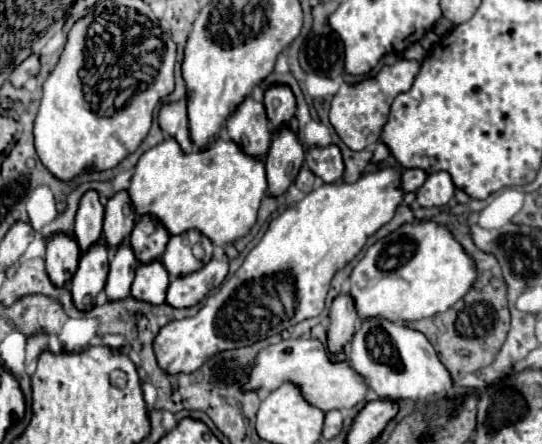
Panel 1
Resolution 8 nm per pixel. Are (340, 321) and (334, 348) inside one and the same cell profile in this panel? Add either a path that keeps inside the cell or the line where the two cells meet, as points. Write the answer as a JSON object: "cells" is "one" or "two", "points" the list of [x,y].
{"cells":"one","points":[[338,335]]}

